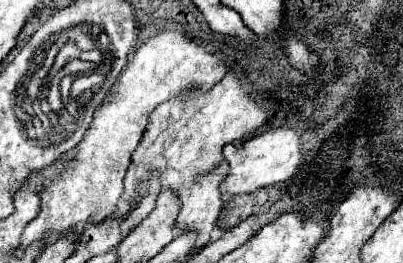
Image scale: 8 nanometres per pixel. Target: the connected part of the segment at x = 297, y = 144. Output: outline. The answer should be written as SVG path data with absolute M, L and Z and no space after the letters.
M289 126L257 134L251 140L241 142L241 144L227 144L223 148L223 156L229 164L229 174L221 182L223 194L227 194L227 192L229 194L249 194L263 186L287 182L299 172L299 168L305 160L301 136Z

